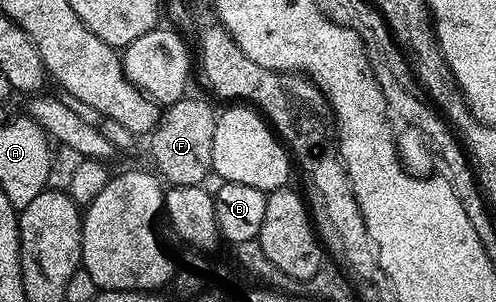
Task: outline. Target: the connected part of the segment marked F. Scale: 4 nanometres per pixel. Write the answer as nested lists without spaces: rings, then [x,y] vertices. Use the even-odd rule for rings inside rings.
[[[187,96],[161,111],[157,126],[149,135],[150,150],[154,153],[157,173],[170,186],[202,186],[206,177],[211,177],[212,136],[214,135],[213,110],[202,98]]]

